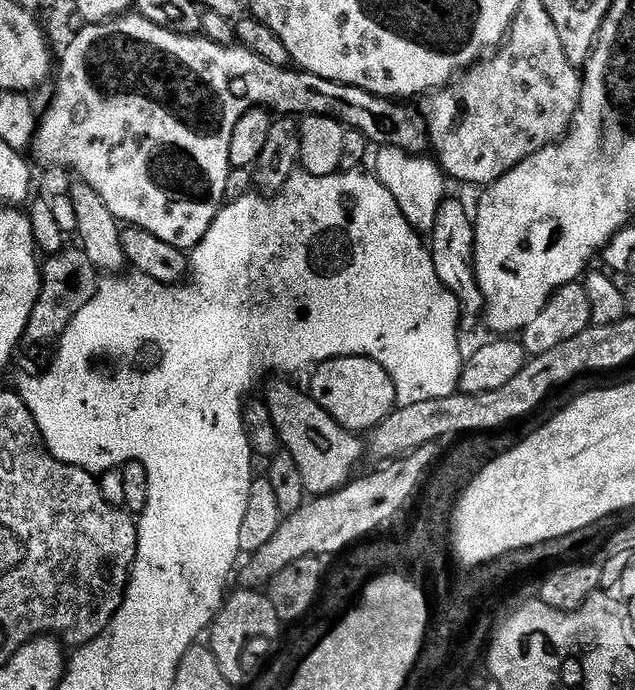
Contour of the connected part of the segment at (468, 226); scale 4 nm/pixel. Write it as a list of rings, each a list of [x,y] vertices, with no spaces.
[[[445,198],[438,206],[437,217],[434,218],[434,230],[430,233],[430,251],[434,270],[438,270],[438,278],[458,298],[460,311],[465,317],[479,317],[484,311],[484,295],[476,277],[476,225],[473,213],[460,200]]]

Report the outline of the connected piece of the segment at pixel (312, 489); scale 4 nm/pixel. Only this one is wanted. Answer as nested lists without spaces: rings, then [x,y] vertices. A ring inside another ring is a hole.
[[[272,378],[269,380],[272,381],[265,386],[262,400],[268,405],[270,418],[273,419],[283,451],[288,452],[290,457],[294,458],[295,465],[298,466],[298,471],[304,483],[305,493],[312,498],[327,496],[348,484],[353,479],[354,473],[352,471],[355,470],[356,463],[360,460],[360,455],[362,457],[365,455],[365,441],[357,433],[349,432],[343,426],[339,425],[307,391],[303,390],[303,392],[299,392],[288,381],[291,379]]]

